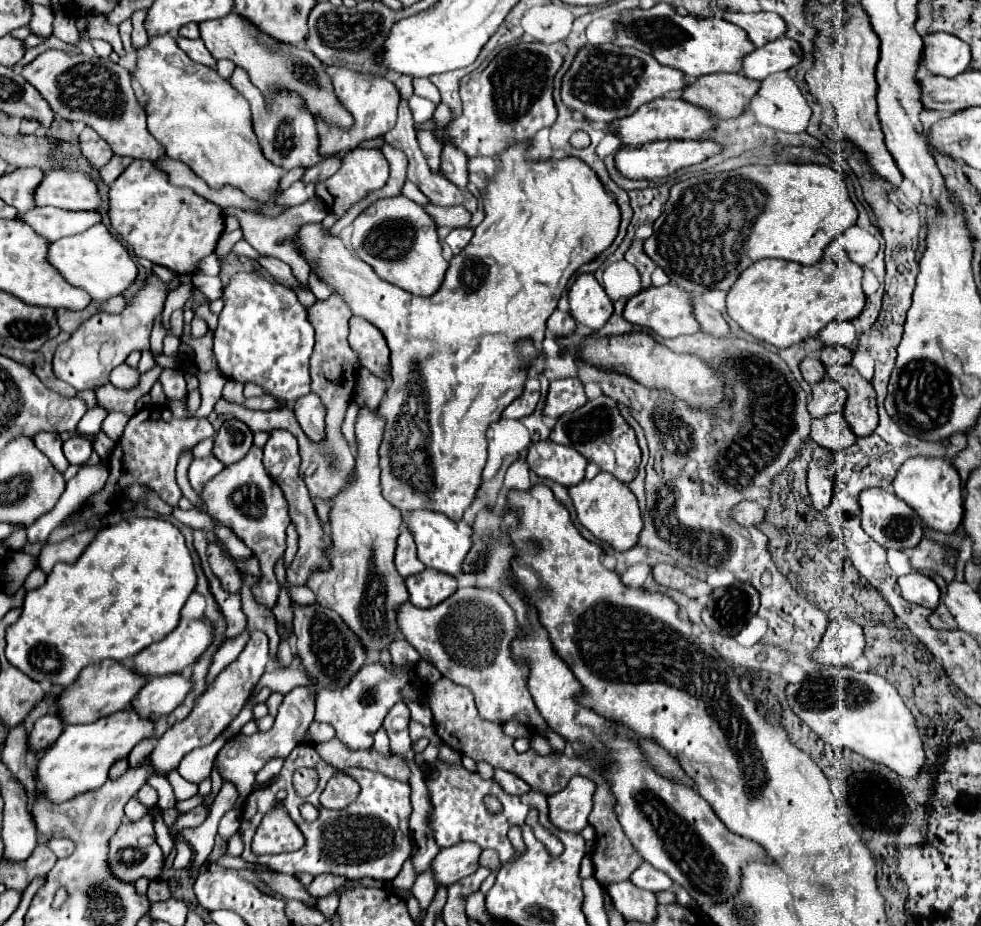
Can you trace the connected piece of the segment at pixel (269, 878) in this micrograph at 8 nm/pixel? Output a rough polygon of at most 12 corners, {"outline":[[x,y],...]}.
{"outline":[[256,872],[266,886],[282,898],[306,904],[316,898],[296,876]]}

